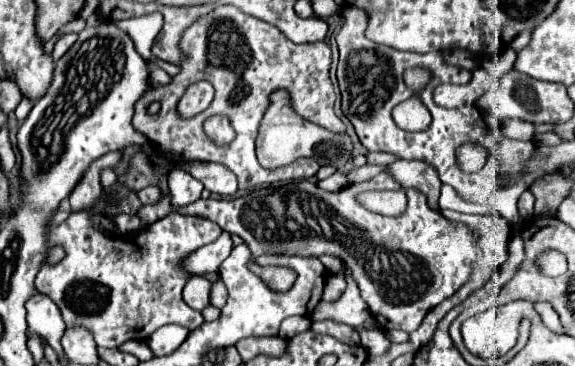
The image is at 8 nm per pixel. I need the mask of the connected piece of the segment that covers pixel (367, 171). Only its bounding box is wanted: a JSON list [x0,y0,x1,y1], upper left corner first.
[346,166,384,184]

